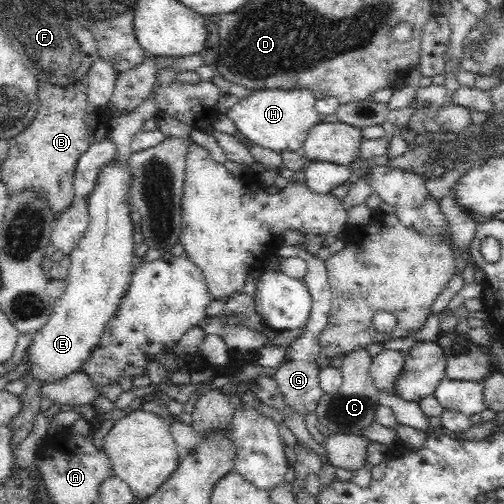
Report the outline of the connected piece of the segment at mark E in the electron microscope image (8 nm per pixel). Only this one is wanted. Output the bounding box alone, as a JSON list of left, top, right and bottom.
[25,166,137,385]

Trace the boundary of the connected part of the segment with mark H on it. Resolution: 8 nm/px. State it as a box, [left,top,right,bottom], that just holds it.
[227,89,321,154]

